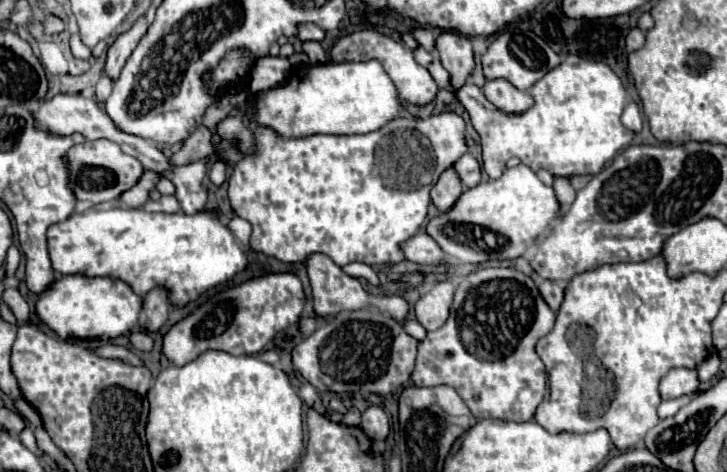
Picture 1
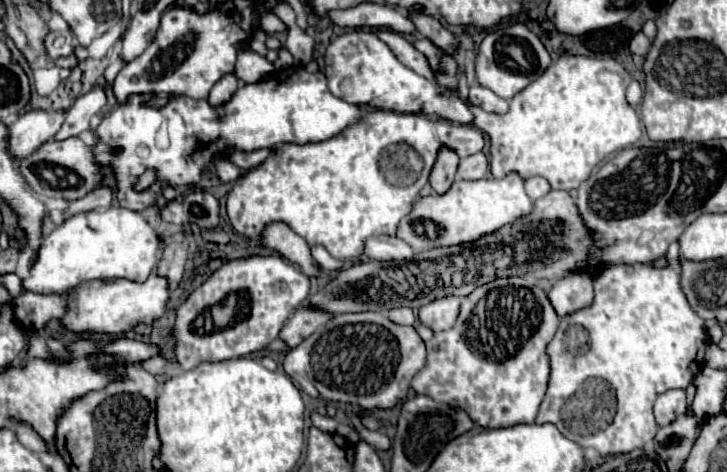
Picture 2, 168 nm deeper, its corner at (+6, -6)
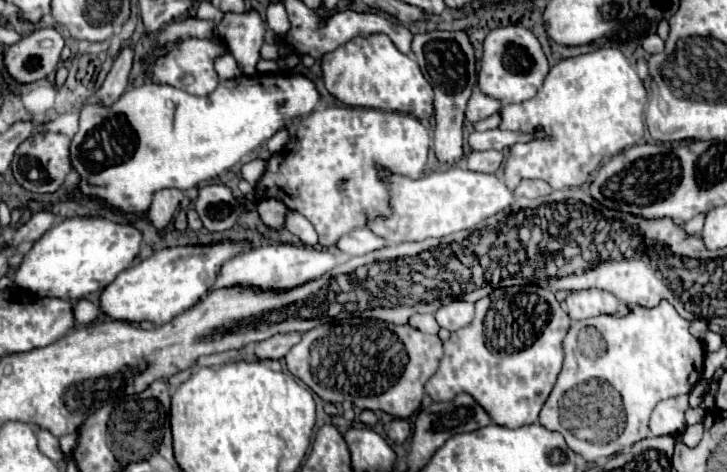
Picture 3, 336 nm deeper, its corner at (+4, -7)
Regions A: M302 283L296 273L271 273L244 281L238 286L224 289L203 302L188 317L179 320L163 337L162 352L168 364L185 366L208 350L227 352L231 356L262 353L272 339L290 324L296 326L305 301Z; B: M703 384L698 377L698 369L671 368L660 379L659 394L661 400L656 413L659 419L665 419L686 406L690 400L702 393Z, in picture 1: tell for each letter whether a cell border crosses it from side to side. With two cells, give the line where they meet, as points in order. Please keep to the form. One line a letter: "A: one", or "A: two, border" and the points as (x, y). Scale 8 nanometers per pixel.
A: one
B: two, border (701, 388), (690, 394), (687, 393), (663, 401)

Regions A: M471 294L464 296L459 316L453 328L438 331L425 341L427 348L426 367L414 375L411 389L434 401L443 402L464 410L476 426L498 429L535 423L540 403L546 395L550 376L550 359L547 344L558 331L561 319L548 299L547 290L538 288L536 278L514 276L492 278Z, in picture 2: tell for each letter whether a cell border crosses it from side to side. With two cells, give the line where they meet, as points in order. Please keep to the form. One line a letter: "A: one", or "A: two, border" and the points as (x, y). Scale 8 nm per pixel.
A: one

